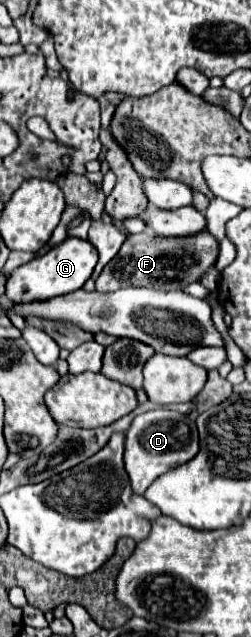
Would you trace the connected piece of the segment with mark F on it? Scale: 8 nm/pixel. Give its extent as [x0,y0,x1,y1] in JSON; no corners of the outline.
[95,230,217,294]

